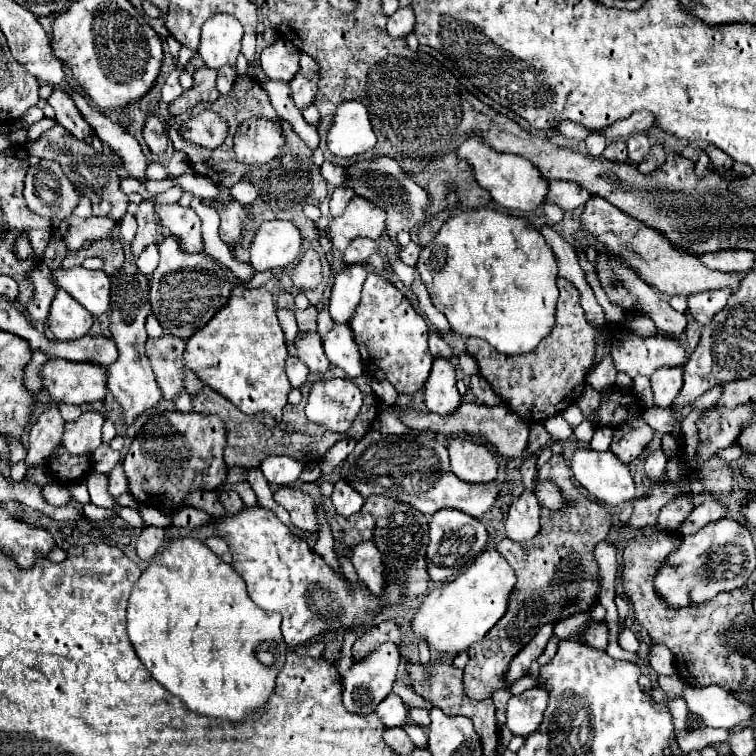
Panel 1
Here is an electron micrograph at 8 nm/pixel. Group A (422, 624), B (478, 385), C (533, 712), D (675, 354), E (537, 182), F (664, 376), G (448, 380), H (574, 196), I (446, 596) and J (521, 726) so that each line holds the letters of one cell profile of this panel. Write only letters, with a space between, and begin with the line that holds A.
A I
B
C J
D
E
F
G
H

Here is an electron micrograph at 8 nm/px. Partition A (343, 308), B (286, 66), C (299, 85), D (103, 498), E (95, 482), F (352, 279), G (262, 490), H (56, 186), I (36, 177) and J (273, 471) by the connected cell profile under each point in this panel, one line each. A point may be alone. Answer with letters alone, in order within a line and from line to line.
A F
B
C
D E
G
H I
J

